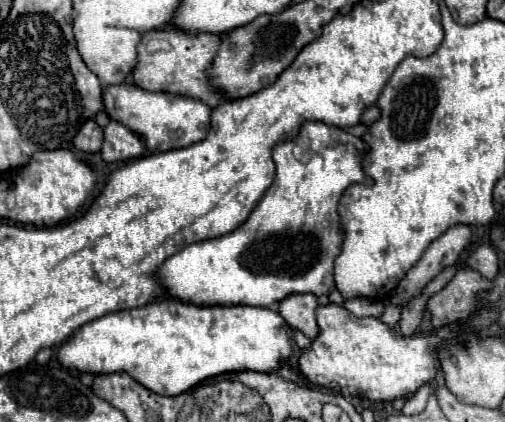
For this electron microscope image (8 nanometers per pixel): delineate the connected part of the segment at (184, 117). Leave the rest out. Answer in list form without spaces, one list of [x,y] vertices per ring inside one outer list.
[[[116,84],[104,88],[104,106],[108,116],[138,134],[150,152],[166,152],[204,140],[200,124],[208,124],[212,112],[212,108],[200,100],[168,92],[148,92],[136,84]]]

